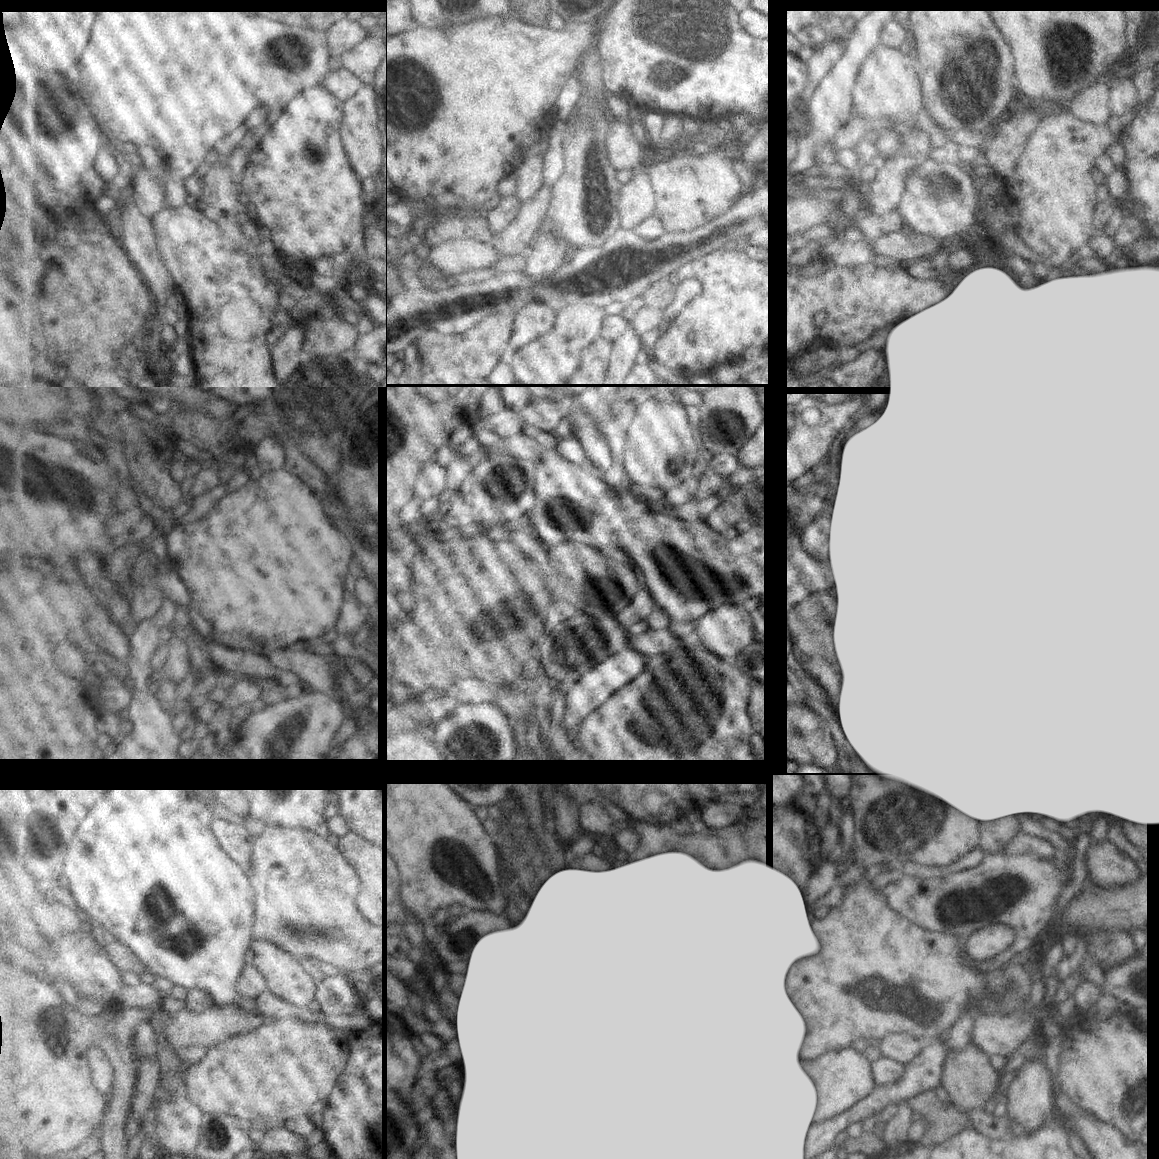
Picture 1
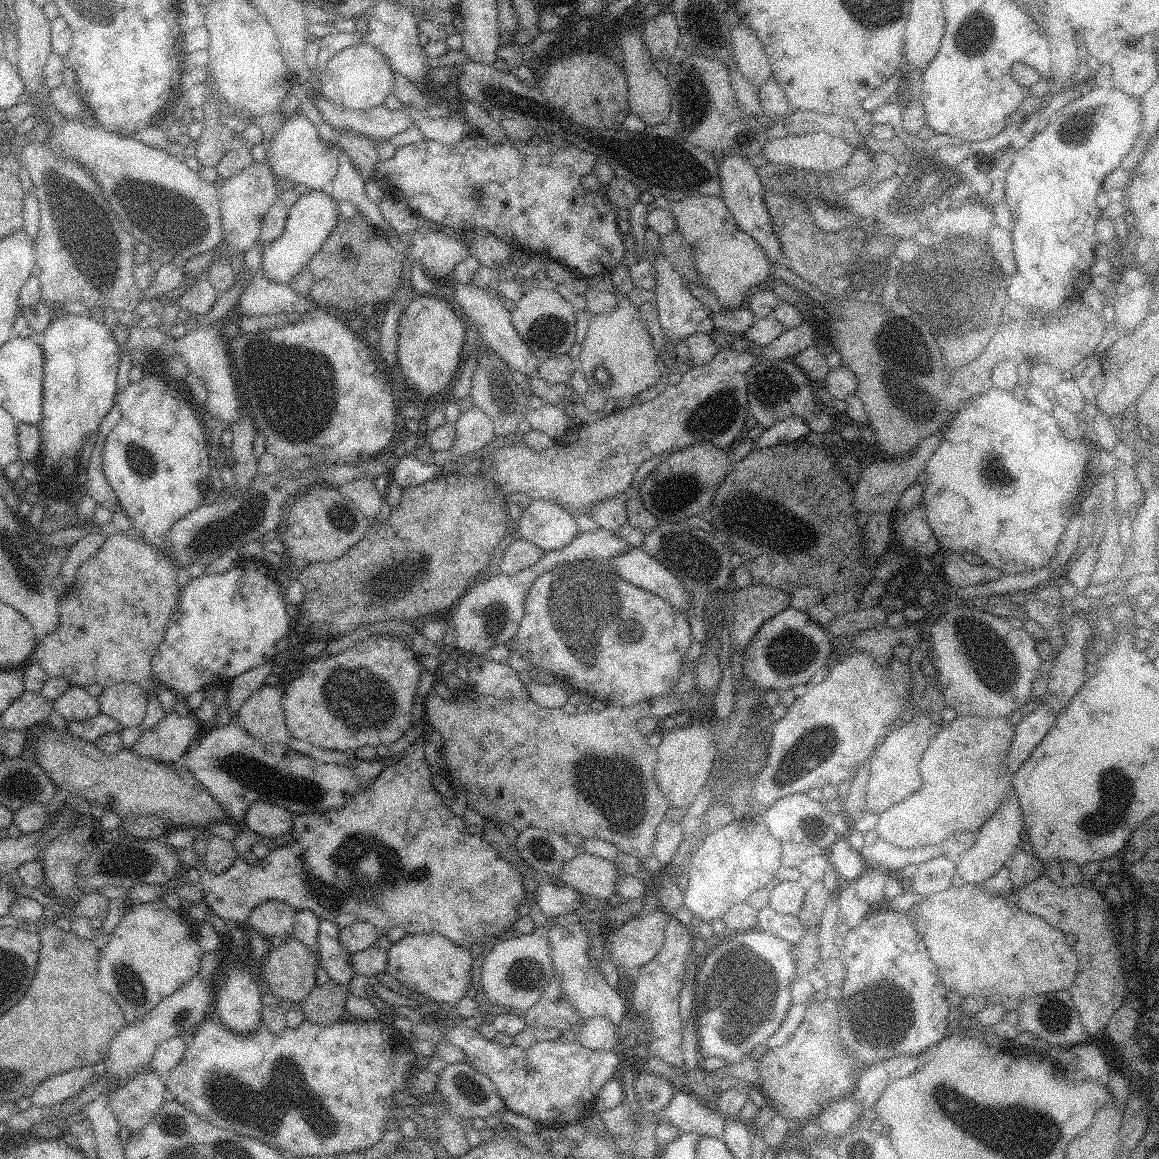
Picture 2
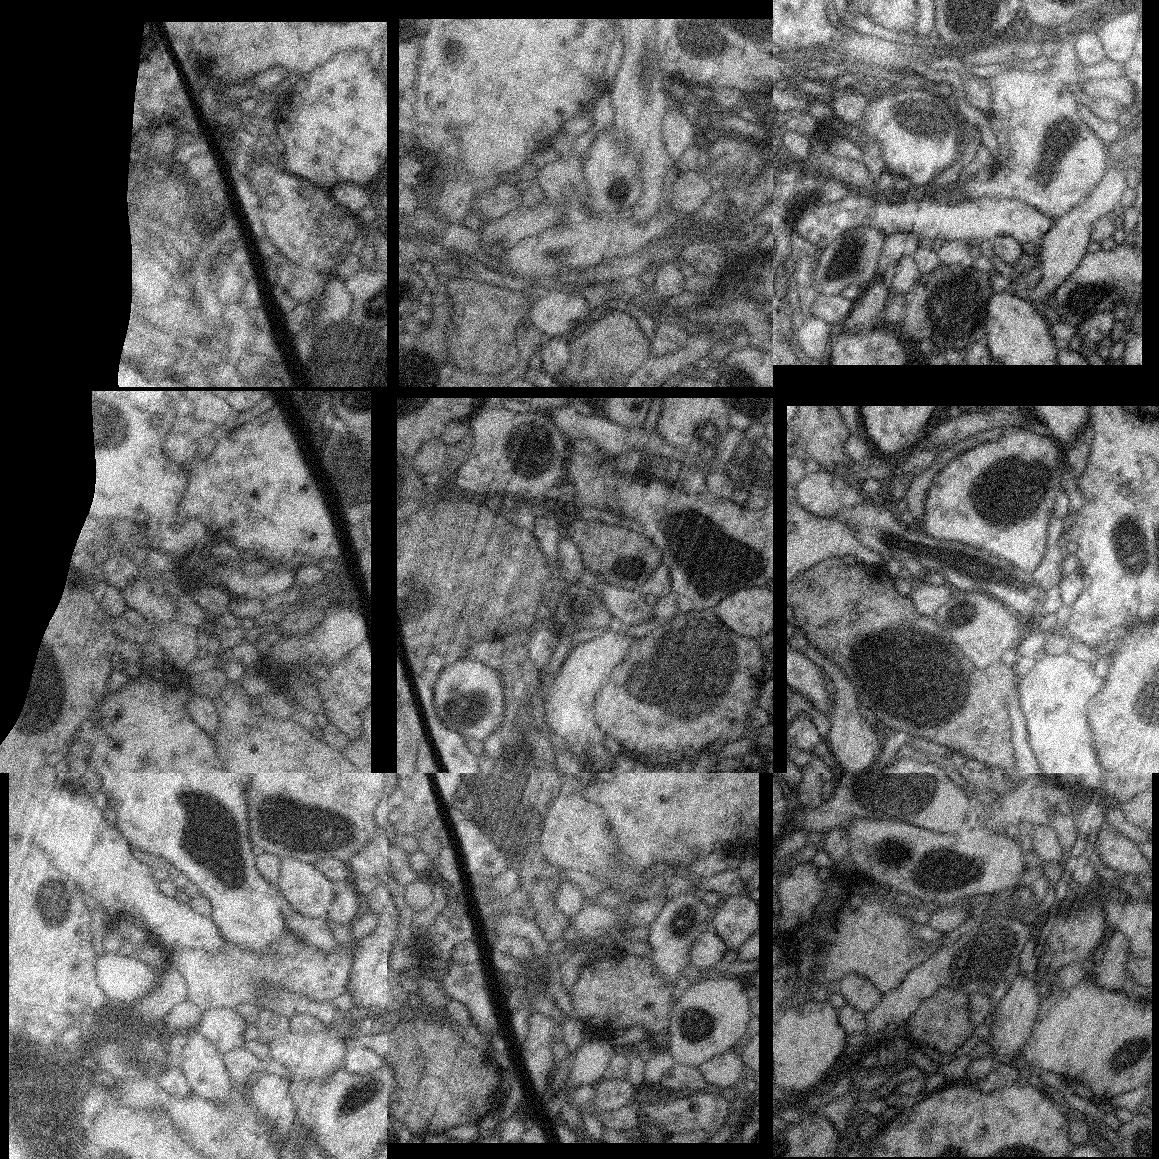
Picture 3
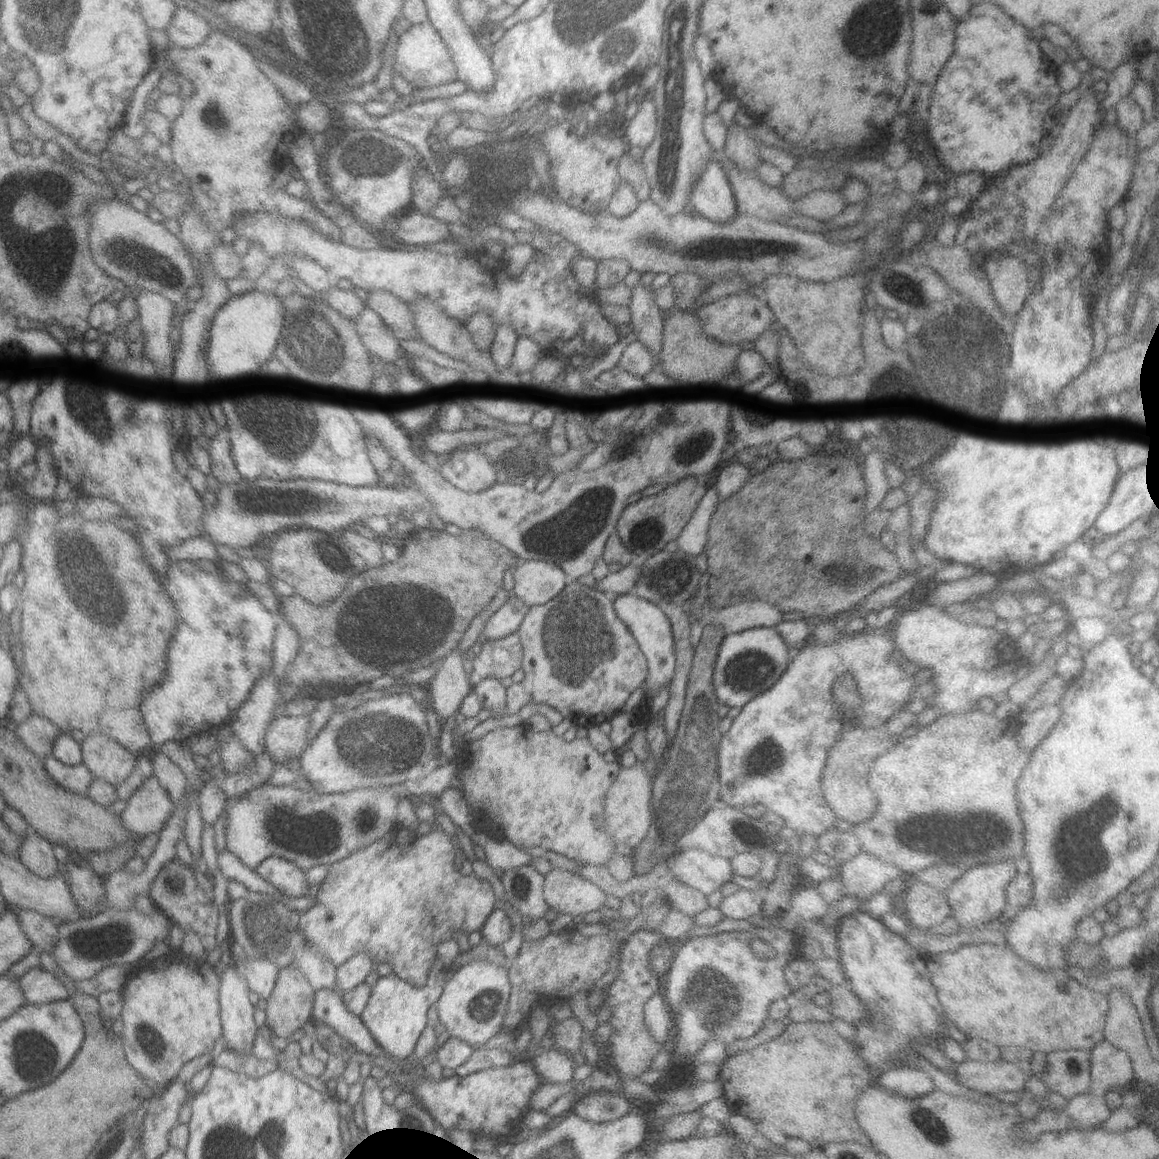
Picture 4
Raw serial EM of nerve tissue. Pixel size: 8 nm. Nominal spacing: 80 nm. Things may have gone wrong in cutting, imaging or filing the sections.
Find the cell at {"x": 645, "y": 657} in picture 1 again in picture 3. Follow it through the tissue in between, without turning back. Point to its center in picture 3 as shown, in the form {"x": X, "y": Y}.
{"x": 570, "y": 702}

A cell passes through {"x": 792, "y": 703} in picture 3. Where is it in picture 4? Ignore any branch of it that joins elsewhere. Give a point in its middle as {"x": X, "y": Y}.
{"x": 500, "y": 659}

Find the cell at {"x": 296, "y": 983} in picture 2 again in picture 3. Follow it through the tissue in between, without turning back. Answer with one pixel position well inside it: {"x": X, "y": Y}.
{"x": 942, "y": 1022}

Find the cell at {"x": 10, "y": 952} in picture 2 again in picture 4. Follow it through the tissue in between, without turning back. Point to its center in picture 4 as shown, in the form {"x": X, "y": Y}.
{"x": 23, "y": 1055}

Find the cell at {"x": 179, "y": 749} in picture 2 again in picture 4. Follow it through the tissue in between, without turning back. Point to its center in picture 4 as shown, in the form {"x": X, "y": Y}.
{"x": 148, "y": 812}

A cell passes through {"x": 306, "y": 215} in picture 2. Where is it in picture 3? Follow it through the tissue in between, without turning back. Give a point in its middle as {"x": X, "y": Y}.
{"x": 1024, "y": 353}

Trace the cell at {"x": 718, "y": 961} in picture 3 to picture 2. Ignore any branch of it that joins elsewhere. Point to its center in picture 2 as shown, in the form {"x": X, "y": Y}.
{"x": 553, "y": 900}

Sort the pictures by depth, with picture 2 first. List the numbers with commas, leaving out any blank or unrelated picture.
2, 1, 4, 3

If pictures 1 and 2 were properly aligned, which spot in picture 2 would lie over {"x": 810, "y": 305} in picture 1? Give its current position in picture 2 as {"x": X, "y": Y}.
{"x": 490, "y": 184}

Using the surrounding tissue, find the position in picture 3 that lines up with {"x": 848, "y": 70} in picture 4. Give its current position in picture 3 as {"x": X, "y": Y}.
{"x": 473, "y": 90}

